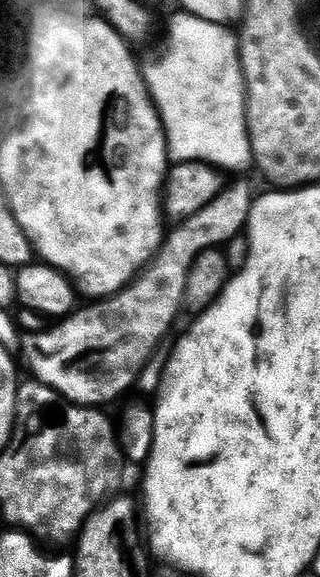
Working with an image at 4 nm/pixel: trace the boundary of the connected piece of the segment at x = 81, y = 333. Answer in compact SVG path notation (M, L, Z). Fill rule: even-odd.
M233 182L224 187L221 193L217 194L210 203L207 203L202 210L195 212L188 218L178 221L177 226L173 231L166 233L164 235L161 248L153 255L152 260L150 260L148 266L144 270L138 273L137 277L133 279L129 285L123 287L118 294L112 294L109 298L102 298L100 300L94 301L92 304L85 304L89 306L82 305L79 309L76 309L68 318L58 321L50 330L41 330L38 334L33 334L30 338L26 337L22 341L19 350L20 353L25 353L25 362L29 365L29 370L42 382L42 387L48 388L54 395L60 396L65 399L66 402L72 402L75 406L88 406L90 408L105 408L108 402L113 402L116 398L121 398L125 393L132 391L137 384L137 378L143 372L145 365L148 364L149 359L158 353L159 348L157 345L164 340L169 334L169 329L173 326L173 321L177 318L177 313L182 313L183 310L183 288L187 288L187 276L191 272L191 268L195 264L195 260L201 255L205 250L211 250L214 248L221 248L229 243L234 237L240 235L242 231L246 229L249 225L249 213L253 207L255 201L255 193L245 182Z

